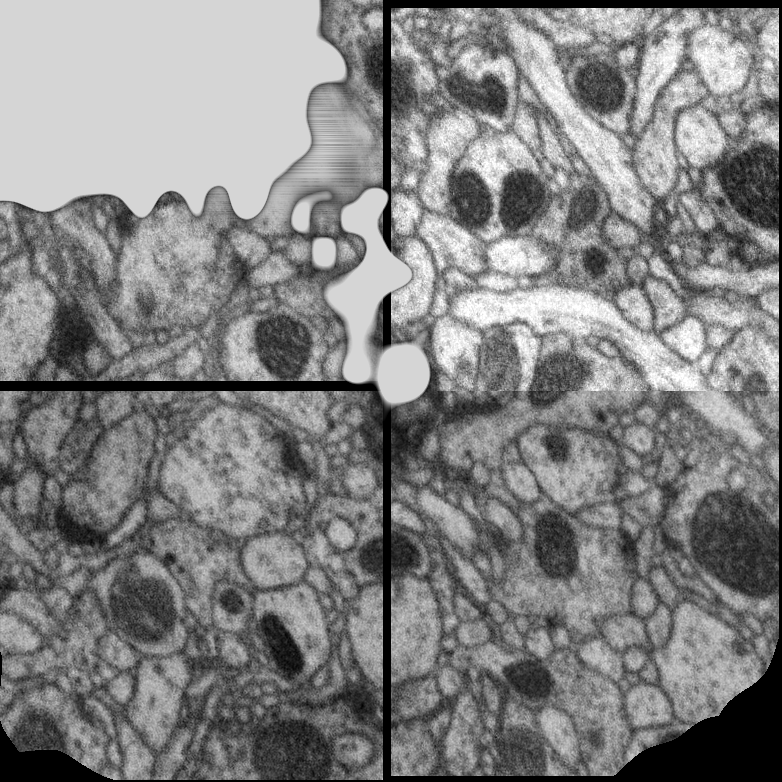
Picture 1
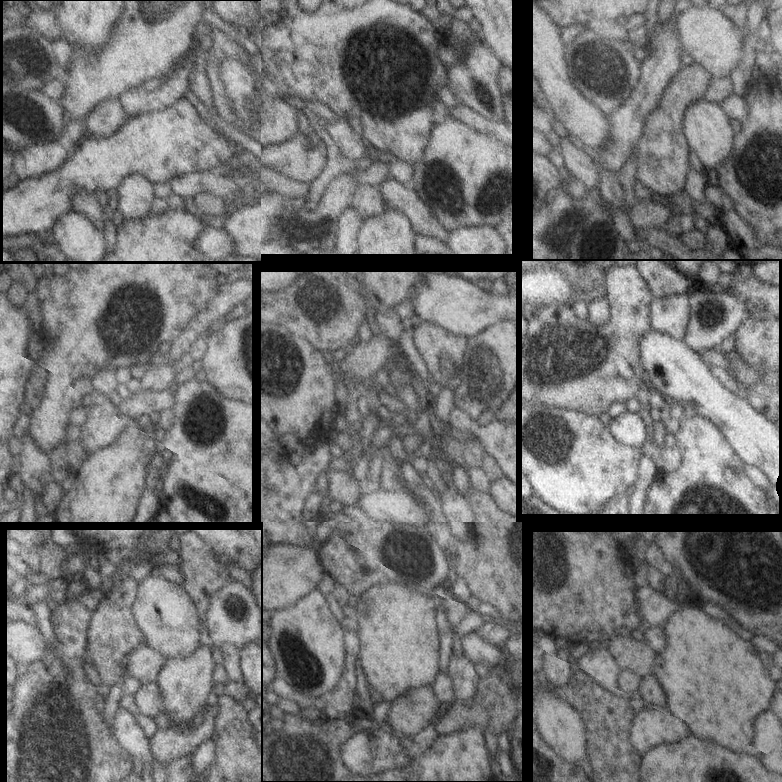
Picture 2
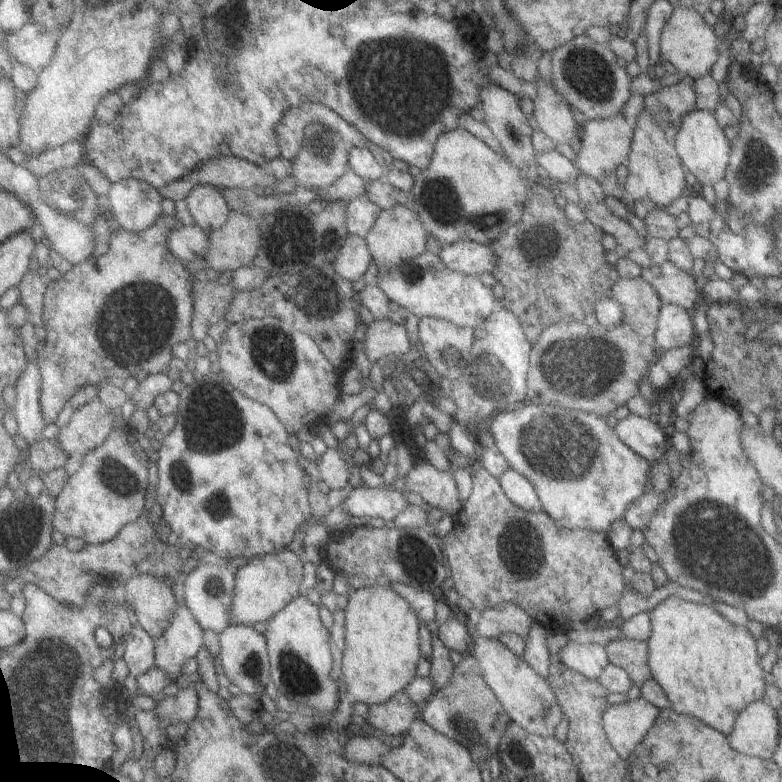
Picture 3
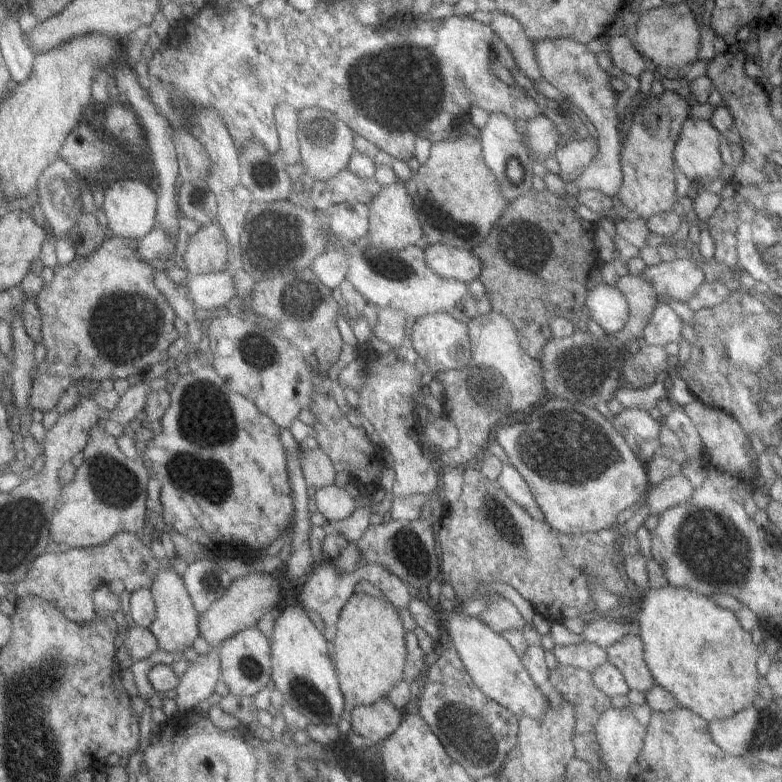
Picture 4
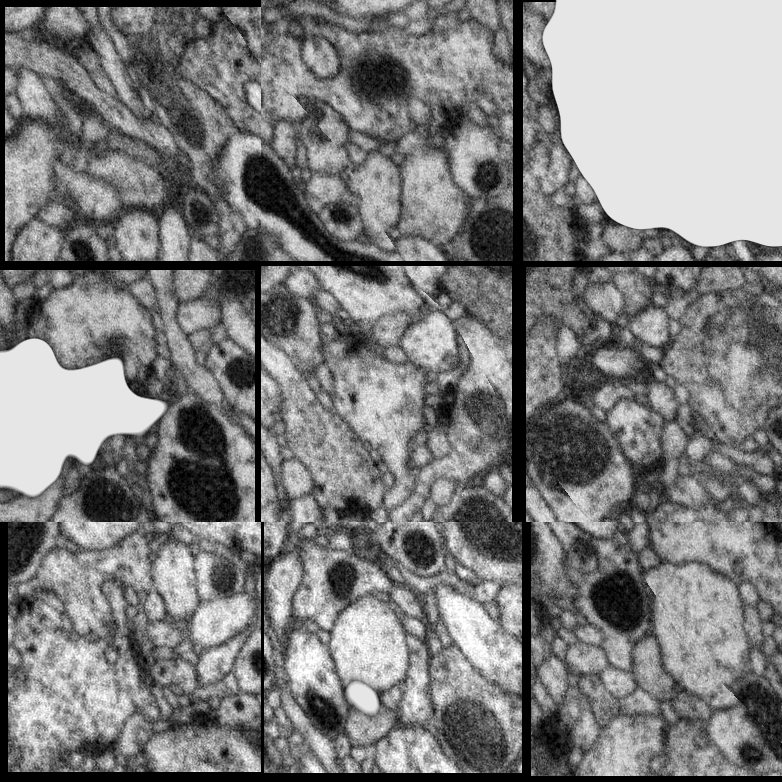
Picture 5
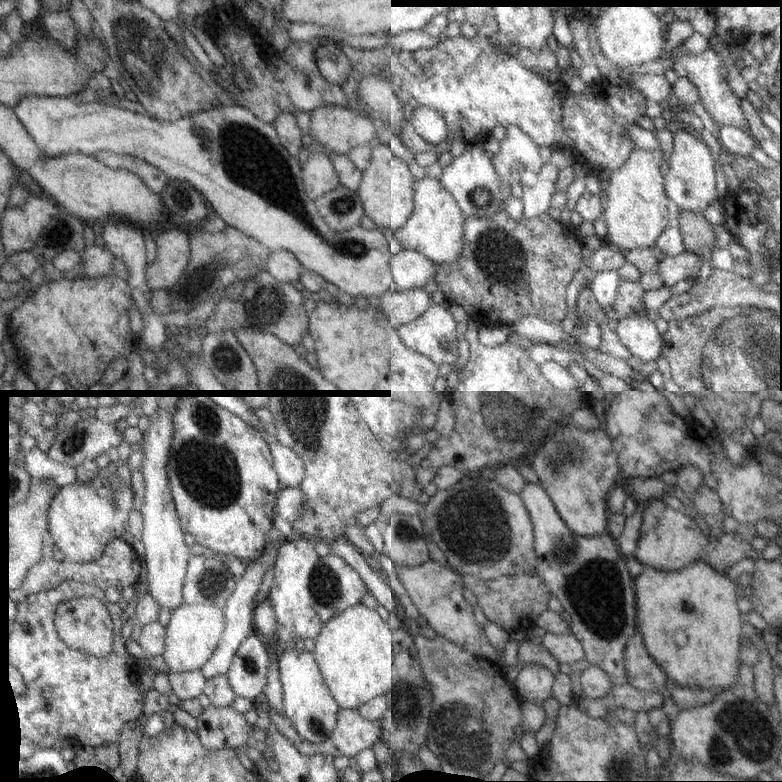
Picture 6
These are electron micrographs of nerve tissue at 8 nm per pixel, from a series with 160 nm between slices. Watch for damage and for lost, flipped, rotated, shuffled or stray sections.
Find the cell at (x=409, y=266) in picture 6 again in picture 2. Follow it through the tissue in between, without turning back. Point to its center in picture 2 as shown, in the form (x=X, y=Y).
(x=482, y=245)

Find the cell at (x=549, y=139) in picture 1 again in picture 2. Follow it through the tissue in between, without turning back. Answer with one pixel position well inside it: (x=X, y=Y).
(x=576, y=162)

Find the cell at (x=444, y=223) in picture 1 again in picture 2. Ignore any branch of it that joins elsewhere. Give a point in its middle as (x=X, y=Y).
(x=397, y=197)

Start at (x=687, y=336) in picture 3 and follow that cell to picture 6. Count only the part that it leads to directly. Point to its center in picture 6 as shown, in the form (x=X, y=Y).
(x=639, y=334)

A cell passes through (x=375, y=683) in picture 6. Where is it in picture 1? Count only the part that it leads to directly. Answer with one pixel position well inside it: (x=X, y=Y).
(x=397, y=621)

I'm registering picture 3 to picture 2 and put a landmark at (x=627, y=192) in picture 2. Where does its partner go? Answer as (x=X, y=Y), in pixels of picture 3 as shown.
(x=622, y=198)

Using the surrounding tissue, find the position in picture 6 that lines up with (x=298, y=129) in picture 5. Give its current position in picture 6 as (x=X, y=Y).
(x=299, y=120)

